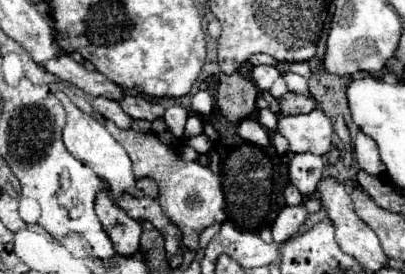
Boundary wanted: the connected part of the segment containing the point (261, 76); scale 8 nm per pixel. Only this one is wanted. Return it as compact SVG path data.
M259 65L253 69L253 81L261 91L269 91L269 87L273 85L273 81L279 77L281 73L275 67L267 67L267 65Z

